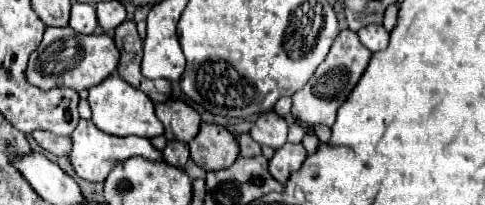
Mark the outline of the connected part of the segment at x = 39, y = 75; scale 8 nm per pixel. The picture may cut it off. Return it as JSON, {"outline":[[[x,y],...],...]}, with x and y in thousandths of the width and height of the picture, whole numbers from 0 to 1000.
{"outline":[[[144,127],[136,137],[95,137],[82,224],[62,263],[54,322],[54,390],[87,439],[107,439],[111,420],[136,420],[148,439],[181,439],[206,410],[243,332],[247,254],[223,166],[161,166]]]}

